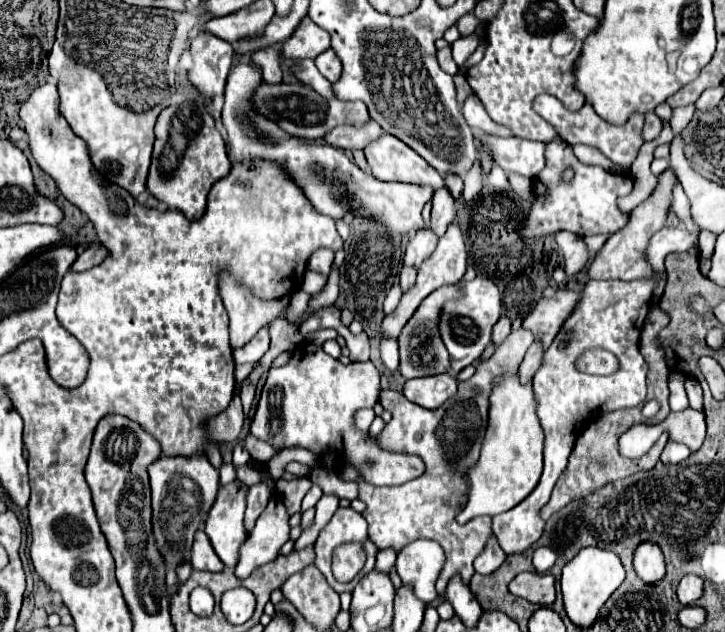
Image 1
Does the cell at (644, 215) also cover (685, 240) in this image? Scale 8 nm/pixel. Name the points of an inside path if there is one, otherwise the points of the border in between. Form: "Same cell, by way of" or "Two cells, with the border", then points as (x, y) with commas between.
Two cells, with the border (658, 273), (656, 269), (652, 267), (652, 264), (646, 257), (646, 251), (649, 247), (650, 239), (659, 230), (662, 230), (666, 225)

